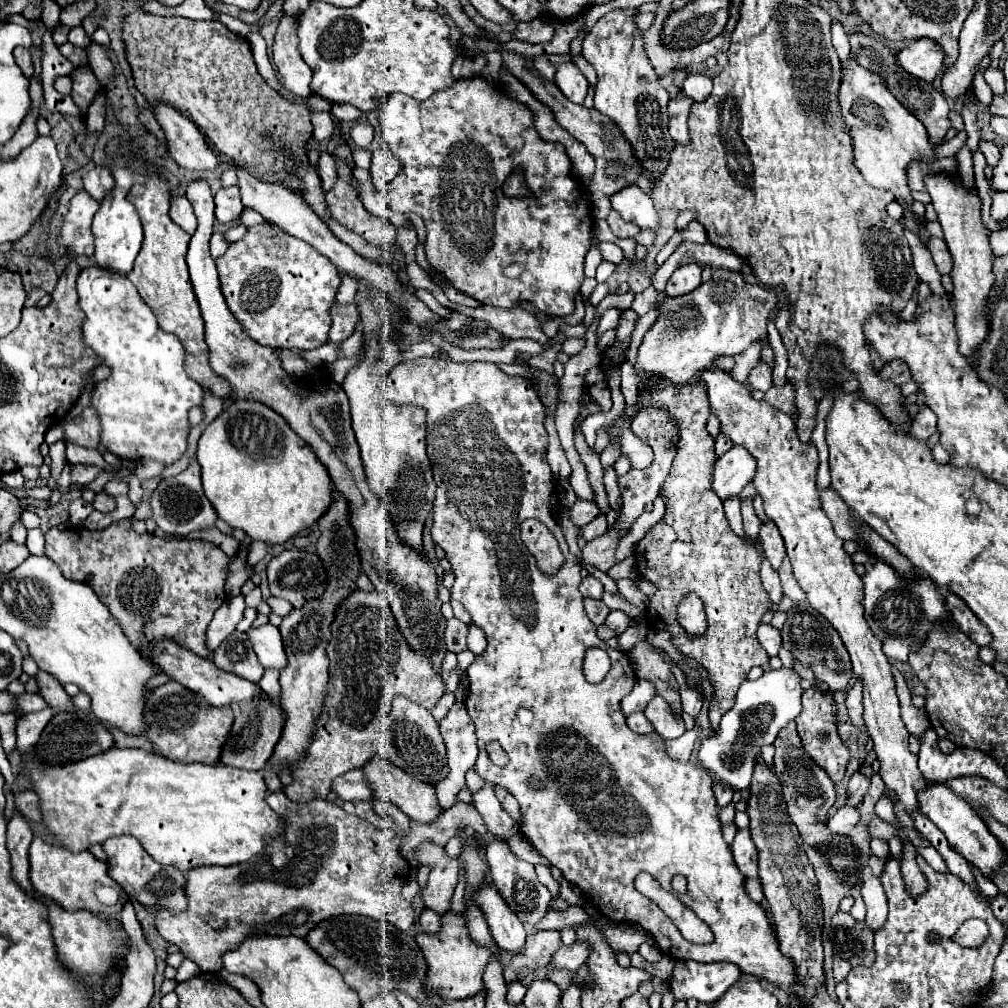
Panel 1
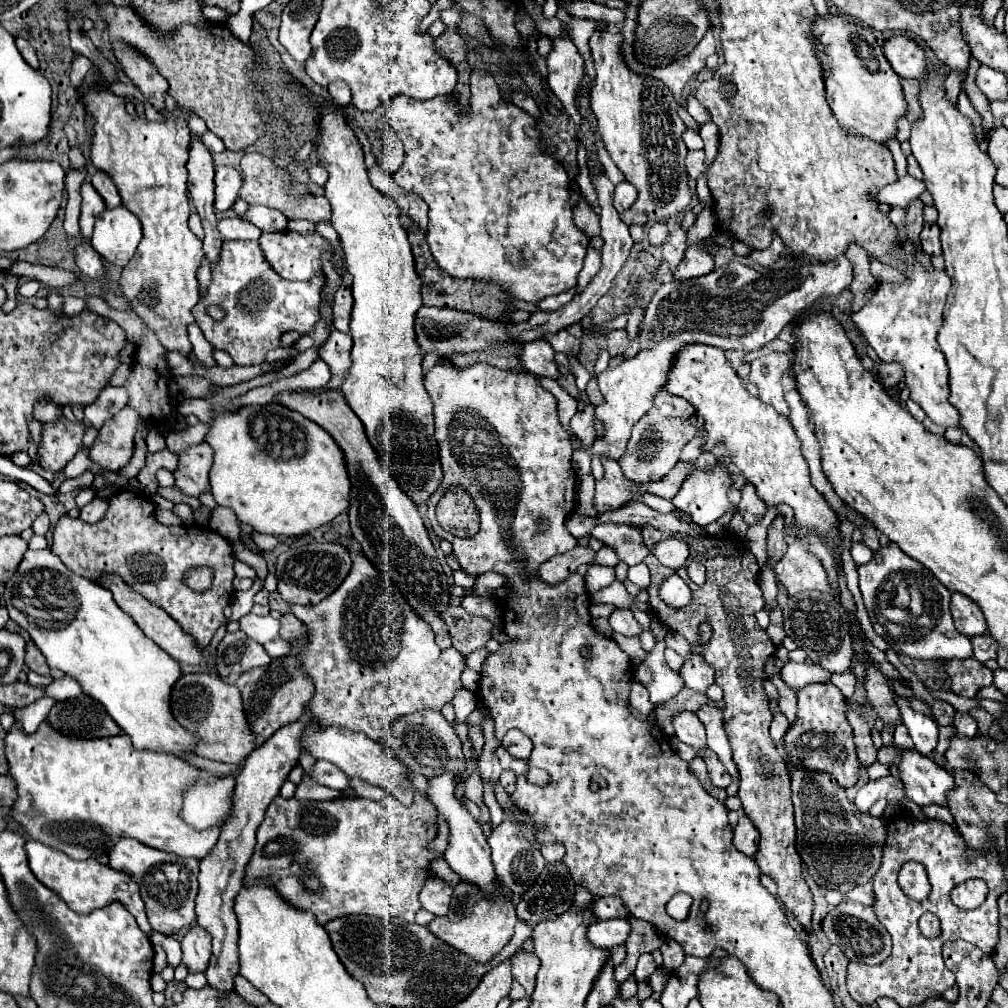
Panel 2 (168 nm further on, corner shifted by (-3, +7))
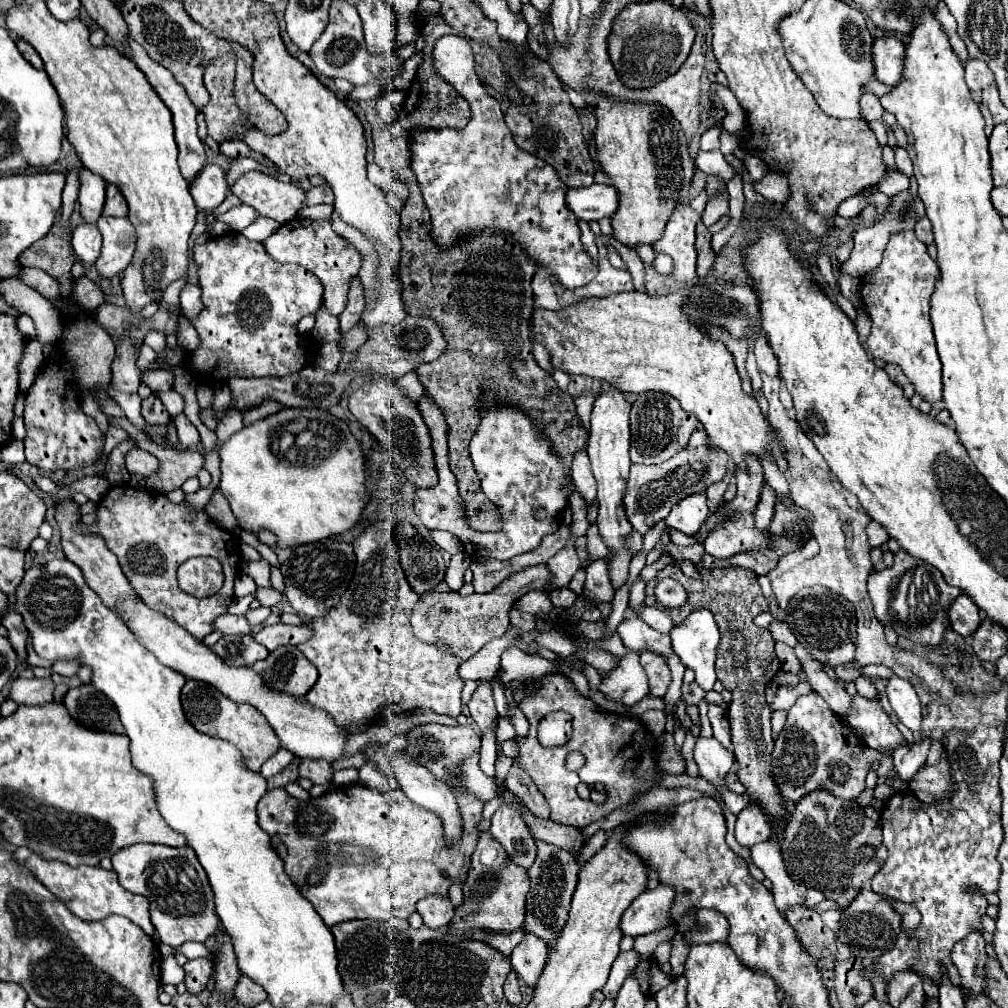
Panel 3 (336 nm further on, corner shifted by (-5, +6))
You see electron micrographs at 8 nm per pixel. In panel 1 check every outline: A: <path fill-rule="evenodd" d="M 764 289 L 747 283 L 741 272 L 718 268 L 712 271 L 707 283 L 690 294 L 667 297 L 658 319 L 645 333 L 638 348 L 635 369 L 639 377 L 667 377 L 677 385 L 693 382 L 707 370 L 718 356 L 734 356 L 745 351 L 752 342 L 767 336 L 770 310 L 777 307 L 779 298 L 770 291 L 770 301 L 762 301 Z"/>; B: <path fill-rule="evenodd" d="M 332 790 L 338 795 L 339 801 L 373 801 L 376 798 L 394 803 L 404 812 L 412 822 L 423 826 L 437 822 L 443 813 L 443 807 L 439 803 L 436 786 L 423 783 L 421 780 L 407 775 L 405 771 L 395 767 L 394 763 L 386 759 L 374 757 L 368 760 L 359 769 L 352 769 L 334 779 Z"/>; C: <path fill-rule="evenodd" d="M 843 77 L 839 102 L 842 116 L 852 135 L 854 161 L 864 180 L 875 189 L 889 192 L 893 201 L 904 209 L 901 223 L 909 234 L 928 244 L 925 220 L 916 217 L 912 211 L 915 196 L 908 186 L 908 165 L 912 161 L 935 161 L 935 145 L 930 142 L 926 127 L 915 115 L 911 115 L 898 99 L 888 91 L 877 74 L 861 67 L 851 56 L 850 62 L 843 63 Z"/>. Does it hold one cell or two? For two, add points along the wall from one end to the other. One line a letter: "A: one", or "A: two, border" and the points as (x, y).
A: one
B: two, border (361, 767), (361, 770), (373, 786), (377, 797)
C: one

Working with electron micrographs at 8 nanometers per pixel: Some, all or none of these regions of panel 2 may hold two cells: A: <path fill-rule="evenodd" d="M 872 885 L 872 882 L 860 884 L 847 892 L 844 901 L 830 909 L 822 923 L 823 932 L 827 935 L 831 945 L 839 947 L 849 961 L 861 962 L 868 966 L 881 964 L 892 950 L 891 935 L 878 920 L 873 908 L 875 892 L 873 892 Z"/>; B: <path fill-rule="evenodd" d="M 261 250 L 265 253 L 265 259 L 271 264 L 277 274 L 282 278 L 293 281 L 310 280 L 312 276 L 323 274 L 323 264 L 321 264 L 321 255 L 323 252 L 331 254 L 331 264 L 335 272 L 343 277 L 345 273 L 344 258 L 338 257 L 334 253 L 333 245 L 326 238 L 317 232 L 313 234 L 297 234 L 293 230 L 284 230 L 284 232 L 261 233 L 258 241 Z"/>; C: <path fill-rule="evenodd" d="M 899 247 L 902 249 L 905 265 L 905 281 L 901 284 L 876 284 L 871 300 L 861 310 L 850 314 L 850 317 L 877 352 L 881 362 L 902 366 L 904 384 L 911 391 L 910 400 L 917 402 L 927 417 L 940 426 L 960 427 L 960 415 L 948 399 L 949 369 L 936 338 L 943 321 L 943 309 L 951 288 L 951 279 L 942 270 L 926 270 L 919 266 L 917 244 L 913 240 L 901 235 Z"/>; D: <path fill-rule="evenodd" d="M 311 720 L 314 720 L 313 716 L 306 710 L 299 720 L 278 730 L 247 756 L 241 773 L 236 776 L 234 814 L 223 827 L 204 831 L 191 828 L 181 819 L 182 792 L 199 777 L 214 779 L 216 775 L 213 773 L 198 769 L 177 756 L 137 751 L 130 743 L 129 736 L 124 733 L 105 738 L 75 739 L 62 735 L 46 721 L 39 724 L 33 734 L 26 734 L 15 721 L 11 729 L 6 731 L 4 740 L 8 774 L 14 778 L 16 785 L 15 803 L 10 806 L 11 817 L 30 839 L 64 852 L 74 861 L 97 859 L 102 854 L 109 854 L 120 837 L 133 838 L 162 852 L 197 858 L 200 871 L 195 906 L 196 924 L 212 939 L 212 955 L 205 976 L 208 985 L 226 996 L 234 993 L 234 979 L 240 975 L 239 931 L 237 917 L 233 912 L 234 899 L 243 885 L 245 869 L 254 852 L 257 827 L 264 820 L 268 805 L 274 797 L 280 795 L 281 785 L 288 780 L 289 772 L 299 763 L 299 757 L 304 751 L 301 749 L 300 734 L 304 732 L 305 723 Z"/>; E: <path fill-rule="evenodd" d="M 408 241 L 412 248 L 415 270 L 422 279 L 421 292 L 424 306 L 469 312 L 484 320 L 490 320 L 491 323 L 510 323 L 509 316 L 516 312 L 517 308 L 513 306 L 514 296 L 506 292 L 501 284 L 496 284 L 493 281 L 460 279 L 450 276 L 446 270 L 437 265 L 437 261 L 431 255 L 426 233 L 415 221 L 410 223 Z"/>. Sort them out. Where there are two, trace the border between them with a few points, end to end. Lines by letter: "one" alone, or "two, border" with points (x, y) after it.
A: two, border (844, 901), (854, 900), (864, 905), (872, 906)
B: one
C: one
D: two, border (221, 828), (218, 838), (200, 861)
E: one

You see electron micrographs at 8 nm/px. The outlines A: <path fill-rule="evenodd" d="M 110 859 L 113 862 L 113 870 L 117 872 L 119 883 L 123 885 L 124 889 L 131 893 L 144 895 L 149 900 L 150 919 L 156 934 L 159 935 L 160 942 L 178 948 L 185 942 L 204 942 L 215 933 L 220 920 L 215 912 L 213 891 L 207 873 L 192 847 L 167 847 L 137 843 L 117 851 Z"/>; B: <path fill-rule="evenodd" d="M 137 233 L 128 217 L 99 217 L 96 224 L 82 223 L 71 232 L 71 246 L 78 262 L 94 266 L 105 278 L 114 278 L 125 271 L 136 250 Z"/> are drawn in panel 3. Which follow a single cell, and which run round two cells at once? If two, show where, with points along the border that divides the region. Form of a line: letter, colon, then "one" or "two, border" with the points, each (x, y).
A: one
B: two, border (96, 224), (101, 235), (101, 248), (94, 266)

